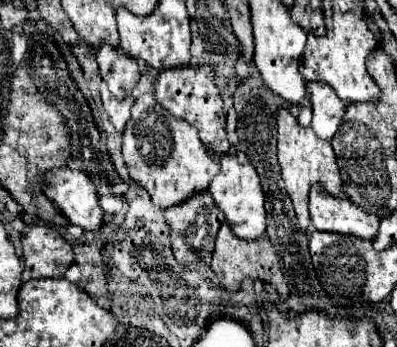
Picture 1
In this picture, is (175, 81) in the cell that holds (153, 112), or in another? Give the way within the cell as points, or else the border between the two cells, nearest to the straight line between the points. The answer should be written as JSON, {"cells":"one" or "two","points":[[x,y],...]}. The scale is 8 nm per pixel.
{"cells":"two","points":[[155,96],[156,100],[170,114],[183,118],[188,121],[188,124],[194,126],[195,131],[198,131],[200,140],[205,145]]}

